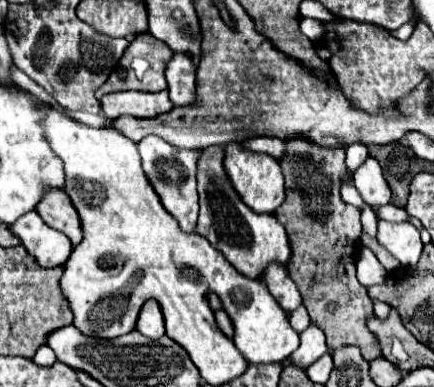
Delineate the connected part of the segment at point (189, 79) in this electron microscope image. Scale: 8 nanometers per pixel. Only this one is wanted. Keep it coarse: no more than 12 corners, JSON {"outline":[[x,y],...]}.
{"outline":[[189,55],[165,65],[175,107],[195,101],[195,67]]}

